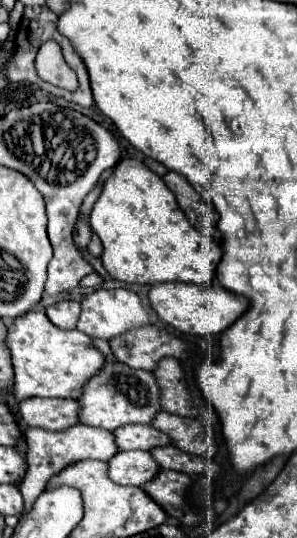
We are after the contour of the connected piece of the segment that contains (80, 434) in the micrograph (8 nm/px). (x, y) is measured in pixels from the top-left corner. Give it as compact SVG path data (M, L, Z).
M83 423L75 425L73 429L67 429L65 433L49 433L45 429L27 427L25 429L25 441L27 441L29 475L25 477L25 481L23 481L23 485L19 489L23 493L27 511L31 509L31 505L39 497L39 493L45 489L45 485L49 483L49 477L55 477L59 471L63 471L65 467L69 467L69 465L73 465L77 461L85 461L85 459L109 461L119 451L119 447L115 443L115 435L111 431L89 427L89 425L83 425Z

